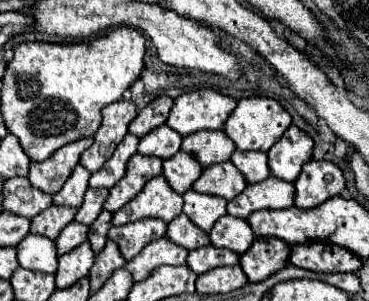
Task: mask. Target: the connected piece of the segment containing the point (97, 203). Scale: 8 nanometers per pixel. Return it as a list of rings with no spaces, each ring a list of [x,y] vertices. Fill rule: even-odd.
[[[89,188],[89,190],[85,192],[85,200],[83,200],[81,208],[79,208],[77,214],[75,214],[75,220],[81,222],[81,224],[91,226],[93,220],[95,220],[95,218],[99,216],[99,212],[103,210],[103,202],[105,202],[107,194],[109,194],[109,190],[105,190],[105,188]]]

